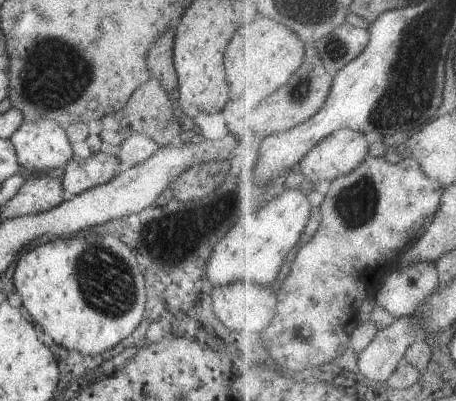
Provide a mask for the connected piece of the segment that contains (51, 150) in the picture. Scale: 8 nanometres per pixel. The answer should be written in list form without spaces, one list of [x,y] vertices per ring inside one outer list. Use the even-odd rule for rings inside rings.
[[[50,119],[25,120],[9,139],[17,161],[32,171],[48,173],[75,155],[65,129]]]

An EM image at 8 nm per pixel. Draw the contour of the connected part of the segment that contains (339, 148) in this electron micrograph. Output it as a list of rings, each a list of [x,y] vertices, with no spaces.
[[[342,129],[322,141],[301,162],[299,170],[306,176],[306,184],[320,180],[335,181],[354,172],[371,155],[366,133]]]

